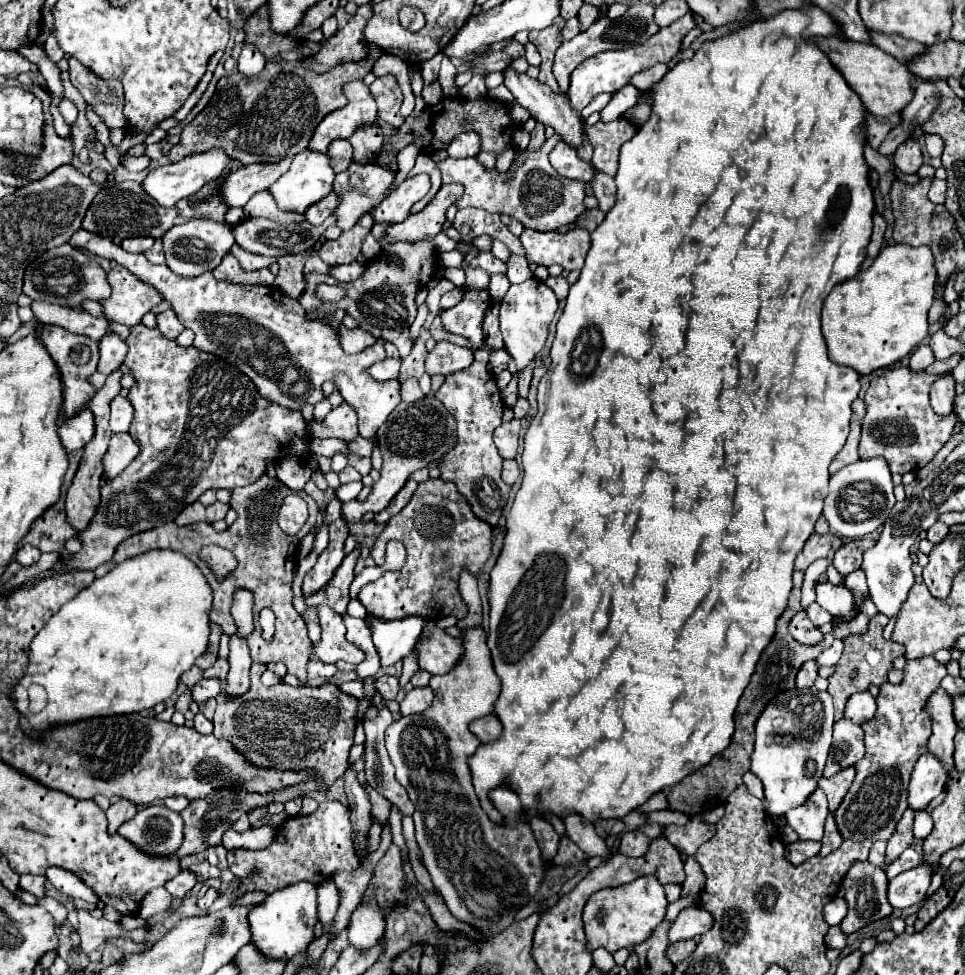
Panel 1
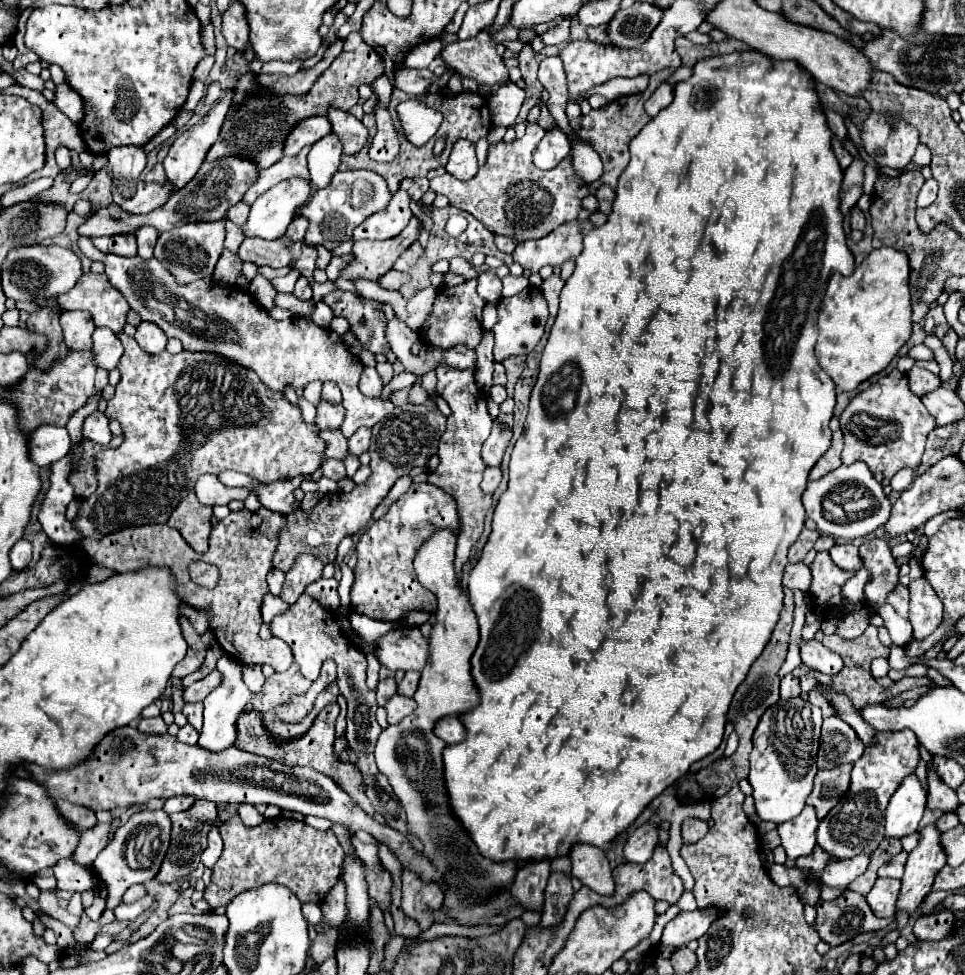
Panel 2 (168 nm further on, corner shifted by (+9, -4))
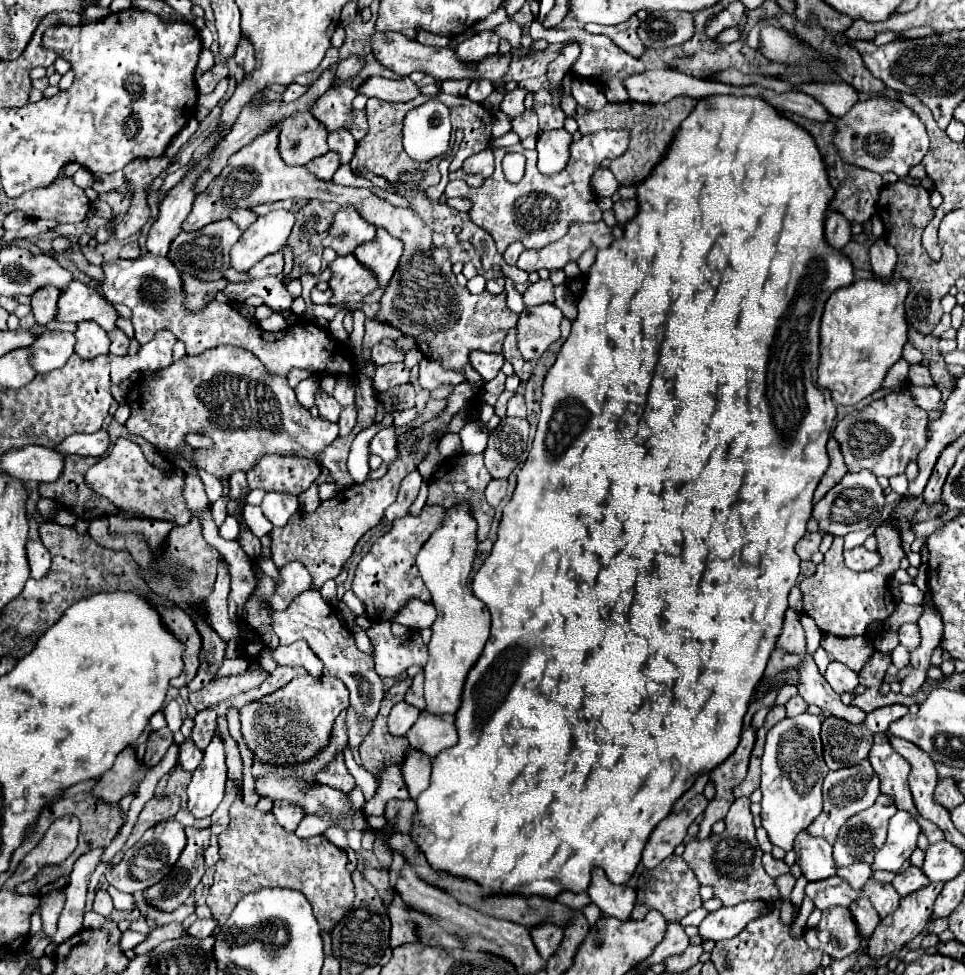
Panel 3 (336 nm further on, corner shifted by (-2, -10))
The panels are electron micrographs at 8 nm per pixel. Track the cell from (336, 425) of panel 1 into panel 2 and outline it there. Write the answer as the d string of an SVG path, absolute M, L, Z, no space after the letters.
M320 402L316 406L318 414L316 414L316 424L320 430L334 430L342 426L342 404L332 404L332 402Z

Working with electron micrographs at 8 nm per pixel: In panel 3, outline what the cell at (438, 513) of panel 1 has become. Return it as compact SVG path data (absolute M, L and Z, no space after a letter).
M423 506L419 516L405 514L403 518L397 518L391 526L391 530L377 538L371 546L371 552L359 562L355 568L355 580L351 590L355 596L365 604L365 612L371 622L391 622L397 612L409 602L409 600L429 600L429 590L425 588L419 570L415 566L415 558L419 548L429 540L429 536L443 524L445 512L441 506Z

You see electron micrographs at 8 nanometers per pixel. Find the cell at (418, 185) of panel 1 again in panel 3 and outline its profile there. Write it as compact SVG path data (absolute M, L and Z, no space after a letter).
M377 228L377 236L369 244L361 244L355 248L357 260L377 274L381 288L391 280L401 260L401 252L403 252L401 240L389 236L389 232L385 232L383 228Z

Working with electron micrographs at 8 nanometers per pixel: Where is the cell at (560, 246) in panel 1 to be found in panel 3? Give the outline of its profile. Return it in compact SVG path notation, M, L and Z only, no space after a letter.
M603 220L595 224L573 224L561 240L539 250L525 250L517 260L517 268L525 272L541 268L565 268L569 262L575 262L587 248L597 246L597 240L603 240L603 248L615 240L611 228Z

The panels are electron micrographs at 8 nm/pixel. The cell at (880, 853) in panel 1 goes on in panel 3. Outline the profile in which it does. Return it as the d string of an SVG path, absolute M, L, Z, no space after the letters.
M859 862L859 864L845 866L845 868L837 868L837 876L847 880L851 884L851 888L863 888L865 880L869 880L869 876L871 876L871 866L865 862Z

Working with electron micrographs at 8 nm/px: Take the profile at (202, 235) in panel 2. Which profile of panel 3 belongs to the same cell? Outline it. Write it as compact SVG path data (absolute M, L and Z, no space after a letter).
M221 220L221 222L213 222L197 232L181 232L173 242L171 242L171 250L169 250L169 260L173 260L173 264L185 272L191 274L193 278L201 278L201 280L217 280L223 278L223 272L229 268L229 248L241 238L241 230L233 220Z

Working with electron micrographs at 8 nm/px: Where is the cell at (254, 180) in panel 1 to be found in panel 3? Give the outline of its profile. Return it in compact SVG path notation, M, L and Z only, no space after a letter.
M327 152L319 158L313 158L307 166L305 166L311 174L315 174L319 180L329 182L335 174L335 170L339 168L339 156L335 152Z

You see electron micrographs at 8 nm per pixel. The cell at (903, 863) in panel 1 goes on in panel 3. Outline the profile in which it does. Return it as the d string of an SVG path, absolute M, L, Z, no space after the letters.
M909 866L907 870L899 872L899 874L895 876L895 880L893 880L893 888L895 888L901 896L911 894L911 892L919 890L919 888L925 886L925 884L929 884L929 880L927 880L927 876L925 876L917 866Z

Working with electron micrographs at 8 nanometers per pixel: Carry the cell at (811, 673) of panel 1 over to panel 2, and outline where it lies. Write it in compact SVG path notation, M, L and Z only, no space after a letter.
M786 674L780 680L780 700L788 700L788 698L794 698L794 696L800 696L798 678L792 676L792 674Z

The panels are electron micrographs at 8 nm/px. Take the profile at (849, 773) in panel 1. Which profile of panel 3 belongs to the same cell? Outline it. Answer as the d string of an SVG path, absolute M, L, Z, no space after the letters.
M865 760L857 766L851 766L851 768L829 772L825 776L825 782L823 782L823 810L817 816L817 822L813 822L809 826L809 834L811 836L821 836L829 844L835 844L837 832L847 822L847 818L865 810L865 808L869 808L869 806L873 806L877 796L879 796L879 776L871 768L869 760Z

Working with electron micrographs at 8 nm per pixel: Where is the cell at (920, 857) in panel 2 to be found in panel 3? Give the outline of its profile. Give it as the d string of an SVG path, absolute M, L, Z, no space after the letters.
M929 884L913 896L903 896L899 908L879 922L869 938L869 954L875 958L887 956L893 950L909 944L931 920L933 900L939 896L943 884Z

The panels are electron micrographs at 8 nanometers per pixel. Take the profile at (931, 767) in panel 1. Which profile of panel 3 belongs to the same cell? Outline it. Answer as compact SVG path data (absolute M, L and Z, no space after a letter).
M899 810L889 820L889 834L887 842L881 846L881 850L875 856L875 862L871 864L873 870L889 870L897 872L905 860L913 854L917 848L917 838L921 834L919 822L911 812Z

